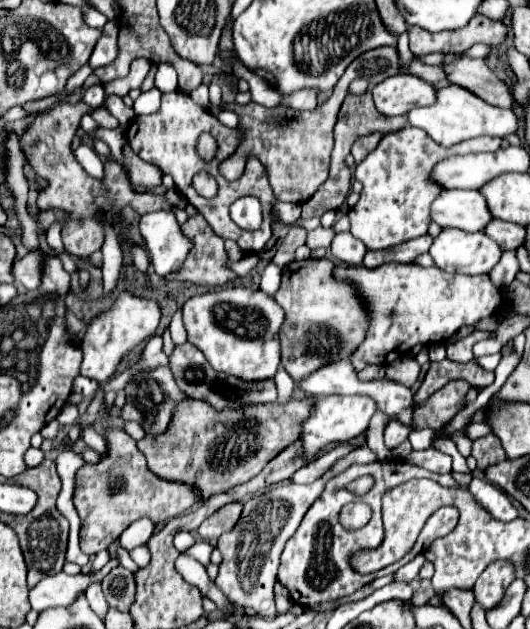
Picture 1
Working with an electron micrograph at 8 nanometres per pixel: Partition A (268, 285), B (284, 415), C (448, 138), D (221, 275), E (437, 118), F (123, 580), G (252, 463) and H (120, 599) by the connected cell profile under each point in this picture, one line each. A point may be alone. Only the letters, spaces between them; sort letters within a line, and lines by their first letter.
A
B G
C E
D
F H

